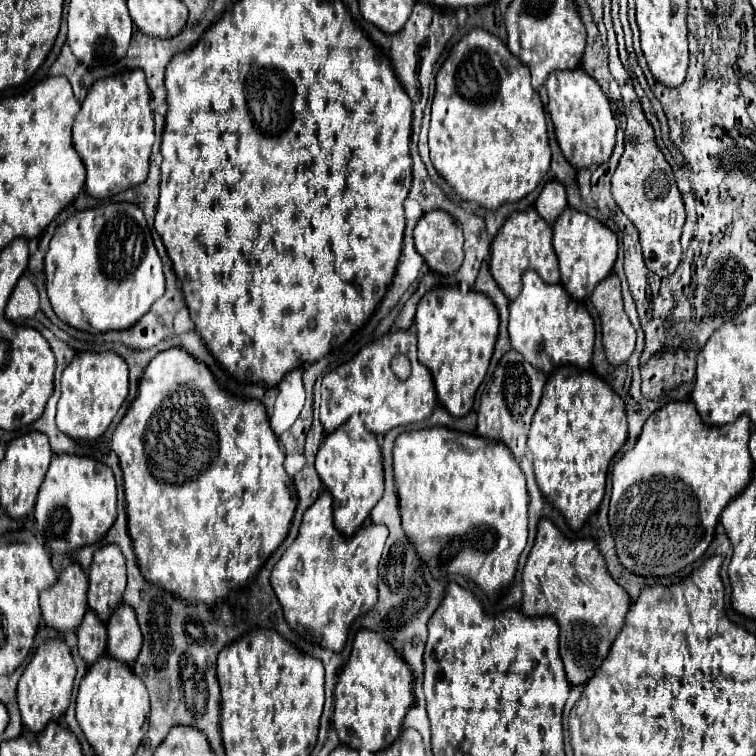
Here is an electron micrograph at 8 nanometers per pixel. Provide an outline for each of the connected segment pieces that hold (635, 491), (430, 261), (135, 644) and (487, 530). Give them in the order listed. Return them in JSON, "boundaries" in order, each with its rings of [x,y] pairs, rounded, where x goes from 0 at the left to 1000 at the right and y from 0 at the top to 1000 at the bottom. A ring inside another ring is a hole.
{"boundaries":[[[[885,532],[880,534],[877,540],[866,542],[856,558],[851,561],[851,571],[848,577],[843,579],[843,587],[837,595],[832,595],[819,611],[813,611],[811,616],[811,653],[808,653],[808,667],[806,667],[806,693],[808,693],[808,704],[811,704],[811,712],[813,712],[813,720],[816,720],[816,735],[819,735],[819,743],[837,759],[843,762],[885,762],[885,759],[893,759],[898,754],[903,754],[906,749],[917,746],[922,738],[930,735],[930,730],[938,725],[940,714],[943,714],[943,704],[946,704],[946,696],[951,690],[951,683],[956,677],[956,672],[964,667],[964,661],[970,661],[978,651],[983,651],[983,646],[993,638],[993,619],[996,619],[996,608],[993,608],[993,601],[991,601],[991,593],[988,593],[988,585],[991,585],[991,577],[993,577],[993,556],[991,556],[991,571],[985,571],[985,563],[988,550],[980,550],[978,556],[972,556],[970,561],[962,561],[962,563],[935,563],[927,558],[927,550],[922,548],[917,532]]],[[[581,278],[562,280],[546,304],[546,315],[549,315],[549,331],[560,339],[567,357],[578,362],[602,362],[607,357],[612,347],[612,307],[602,288]]],[[[160,799],[142,823],[142,862],[147,870],[176,878],[187,860],[187,833],[179,807],[171,799]]],[[[573,563],[533,571],[520,593],[520,630],[536,709],[549,720],[549,730],[570,754],[570,762],[610,759],[623,765],[647,791],[679,770],[684,741],[697,720],[697,646],[689,619],[668,587],[626,574]]]]}

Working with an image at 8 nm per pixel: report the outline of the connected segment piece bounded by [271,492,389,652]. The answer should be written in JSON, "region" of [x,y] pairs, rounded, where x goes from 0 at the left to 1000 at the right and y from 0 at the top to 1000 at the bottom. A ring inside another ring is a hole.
{"region":[[[427,651],[419,659],[419,664],[403,677],[401,693],[396,698],[396,709],[390,712],[390,720],[385,720],[385,725],[374,733],[374,738],[364,746],[364,751],[358,757],[358,775],[372,796],[380,825],[390,836],[396,836],[396,839],[401,836],[401,839],[411,841],[422,854],[438,857],[440,862],[451,862],[459,849],[464,823],[499,799],[499,791],[501,791],[499,751],[501,751],[501,741],[504,741],[504,730],[507,730],[512,706],[515,706],[512,698],[507,698],[504,693],[488,693],[488,696],[480,696],[475,704],[470,704],[470,709],[462,709],[462,712],[454,709],[440,696],[438,653]]]}

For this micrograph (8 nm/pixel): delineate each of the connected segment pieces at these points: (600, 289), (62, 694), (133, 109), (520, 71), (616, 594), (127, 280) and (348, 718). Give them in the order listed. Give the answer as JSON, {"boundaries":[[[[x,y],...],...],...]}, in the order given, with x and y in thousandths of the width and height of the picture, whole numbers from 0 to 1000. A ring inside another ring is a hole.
{"boundaries":[[[[808,360],[782,389],[782,399],[792,413],[798,431],[798,460],[806,481],[824,481],[840,460],[840,434],[835,431],[821,394],[821,373]]],[[[62,847],[49,857],[49,862],[44,865],[33,889],[28,892],[25,907],[22,907],[28,952],[36,966],[54,968],[62,960],[62,955],[78,952],[86,944],[86,939],[94,931],[99,889],[102,889],[102,884],[99,884],[94,860],[89,857],[89,852],[83,847]]],[[[184,90],[128,106],[115,122],[97,164],[97,196],[112,220],[112,251],[123,262],[157,257],[194,235],[200,193],[205,185],[197,132],[200,124],[192,98]]],[[[623,40],[591,74],[581,98],[567,167],[570,214],[589,241],[612,262],[647,278],[684,267],[705,254],[729,217],[724,156],[716,127],[702,116],[700,90],[644,40]]],[[[718,685],[710,698],[710,714],[708,722],[700,730],[697,746],[692,751],[692,799],[689,810],[697,815],[729,815],[737,820],[742,831],[739,844],[739,865],[747,878],[747,892],[755,907],[774,905],[787,886],[795,881],[795,876],[803,870],[808,852],[813,849],[816,839],[821,836],[827,825],[827,812],[832,807],[832,788],[813,772],[808,759],[800,751],[800,741],[792,728],[787,728],[784,714],[753,714],[747,712],[739,698]]],[[[152,267],[142,270],[142,275],[110,278],[97,283],[86,296],[81,296],[60,339],[60,368],[73,415],[86,429],[118,442],[173,434],[218,386],[213,341],[202,325],[192,286],[179,270],[171,267]]],[[[491,833],[472,836],[467,860],[443,907],[440,960],[451,984],[462,989],[501,995],[515,989],[533,966],[533,950],[546,931],[546,892],[538,876]]]]}

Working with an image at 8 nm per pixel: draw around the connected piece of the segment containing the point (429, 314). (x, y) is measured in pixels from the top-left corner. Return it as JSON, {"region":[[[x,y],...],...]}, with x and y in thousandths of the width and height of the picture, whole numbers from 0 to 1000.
{"region":[[[604,378],[567,384],[549,418],[554,479],[567,487],[578,526],[602,553],[618,550],[626,537],[631,513],[636,511],[657,450],[660,415],[649,394],[634,386],[610,386]]]}

